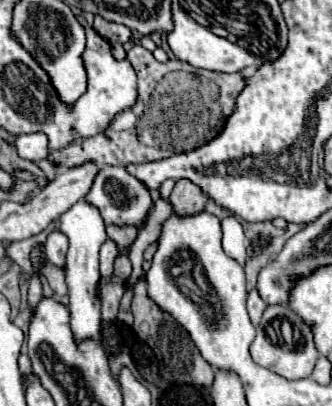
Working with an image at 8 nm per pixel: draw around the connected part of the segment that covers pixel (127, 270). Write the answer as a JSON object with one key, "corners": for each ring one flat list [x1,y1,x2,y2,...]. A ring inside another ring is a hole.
{"corners":[[119,255,114,261,113,274,123,280,128,280,132,272,132,264,128,255]]}

